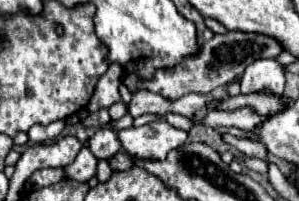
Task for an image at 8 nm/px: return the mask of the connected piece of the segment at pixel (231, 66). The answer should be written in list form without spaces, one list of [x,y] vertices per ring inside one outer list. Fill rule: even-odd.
[[[248,32],[214,34],[212,40],[200,42],[200,52],[196,52],[196,56],[188,56],[188,60],[184,60],[184,64],[176,64],[176,68],[158,68],[154,72],[152,80],[140,80],[140,76],[132,76],[132,72],[130,72],[130,74],[122,76],[122,84],[130,92],[136,92],[136,88],[144,88],[150,92],[158,92],[170,100],[176,100],[188,92],[208,94],[212,90],[228,84],[234,76],[242,74],[244,68],[248,64],[252,64],[252,60],[276,58],[280,52],[282,52],[282,46],[270,36],[248,34]]]

